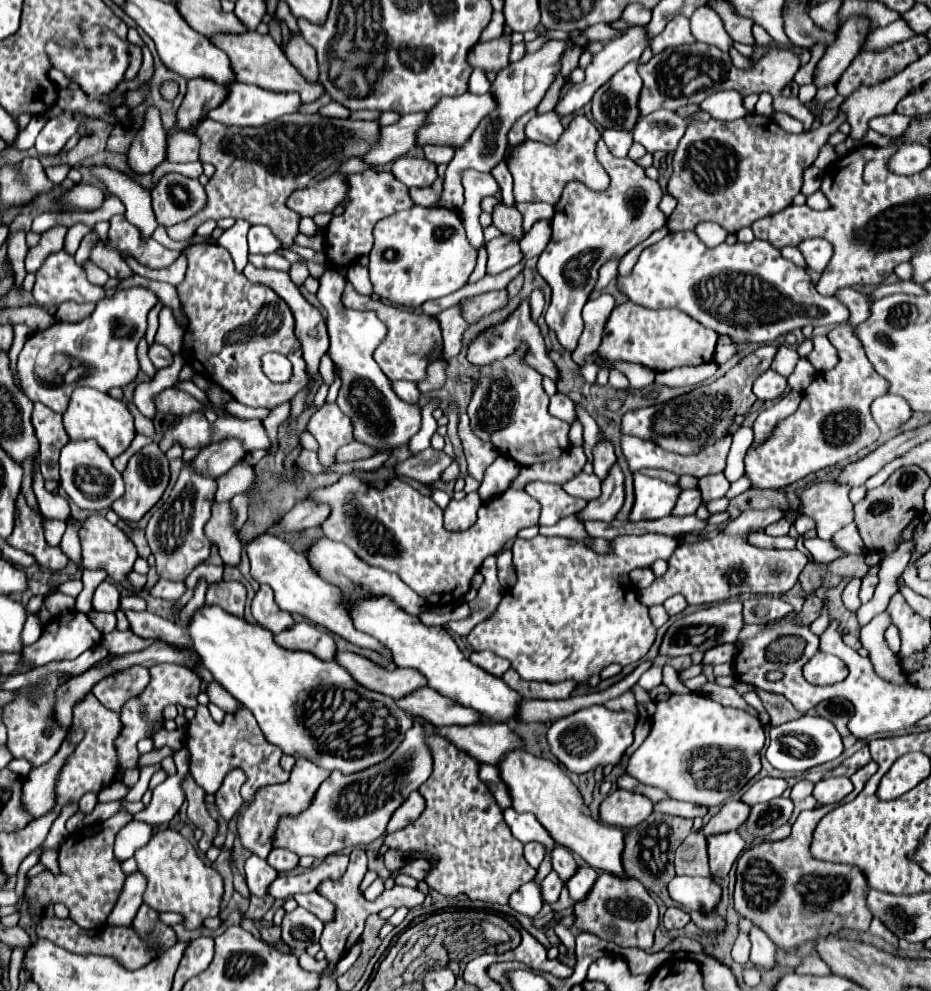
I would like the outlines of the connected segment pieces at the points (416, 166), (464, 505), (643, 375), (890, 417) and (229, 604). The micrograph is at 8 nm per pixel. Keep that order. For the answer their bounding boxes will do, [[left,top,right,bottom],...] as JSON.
[[392,156,436,188],[444,492,482,532],[608,362,656,388],[870,394,910,432],[206,582,246,616]]

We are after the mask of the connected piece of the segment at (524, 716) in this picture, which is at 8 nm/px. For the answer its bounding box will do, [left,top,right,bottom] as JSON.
[518,662,650,722]

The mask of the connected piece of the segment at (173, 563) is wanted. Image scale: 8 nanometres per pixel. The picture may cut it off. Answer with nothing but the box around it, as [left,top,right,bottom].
[146,462,216,582]

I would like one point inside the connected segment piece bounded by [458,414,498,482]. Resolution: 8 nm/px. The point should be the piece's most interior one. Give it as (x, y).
(480, 455)

